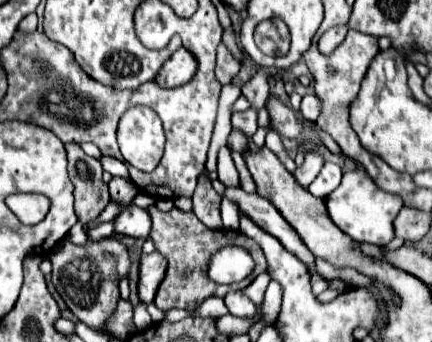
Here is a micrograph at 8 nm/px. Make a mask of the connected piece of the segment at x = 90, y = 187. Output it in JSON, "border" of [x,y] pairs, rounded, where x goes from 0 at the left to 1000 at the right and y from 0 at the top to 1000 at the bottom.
{"border":[[[153,421],[157,509],[171,538],[171,614],[185,655],[227,637],[245,608],[255,573],[250,544],[236,532],[236,485],[222,462],[199,456],[181,421]]]}

